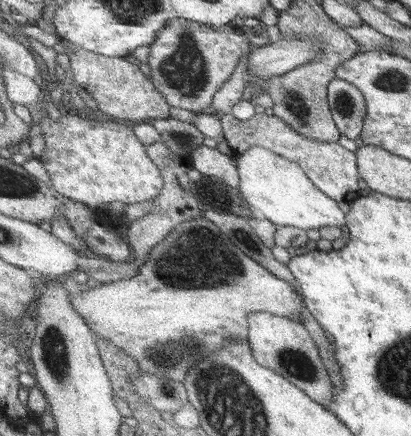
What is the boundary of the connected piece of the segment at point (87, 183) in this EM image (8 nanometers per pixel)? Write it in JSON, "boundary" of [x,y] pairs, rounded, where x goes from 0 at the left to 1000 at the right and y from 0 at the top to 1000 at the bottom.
{"boundary":[[[153,259],[141,280],[124,271],[100,273],[88,296],[109,319],[109,339],[92,367],[117,390],[124,420],[151,450],[187,466],[202,466],[226,479],[251,468],[282,463],[285,468],[328,468],[382,456],[401,429],[394,390],[372,374],[365,356],[326,303],[292,280],[246,280],[238,266],[187,259],[182,264]]]}

